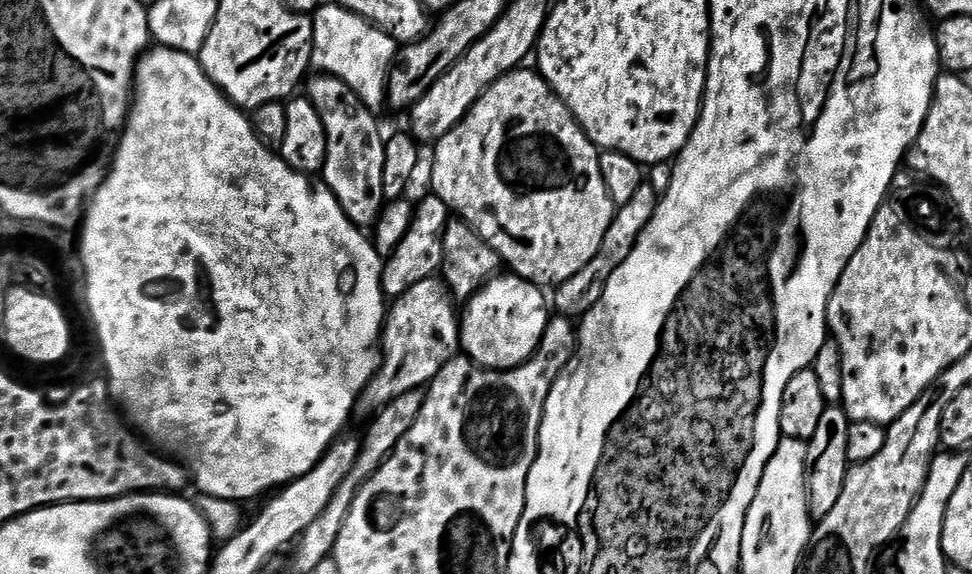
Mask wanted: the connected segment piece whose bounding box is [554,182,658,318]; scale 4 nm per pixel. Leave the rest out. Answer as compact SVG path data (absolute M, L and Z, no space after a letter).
M645 182L642 186L638 186L638 190L630 197L630 202L617 207L614 218L610 222L610 230L606 230L606 238L602 238L602 246L598 246L598 254L594 254L594 258L590 258L590 262L586 262L586 266L578 270L578 274L574 274L574 278L566 278L566 282L555 285L554 308L559 315L583 318L596 305L598 298L602 298L602 290L606 290L606 282L610 274L614 274L614 270L618 270L618 266L626 262L642 230L646 230L646 222L654 218L657 199L658 193Z

